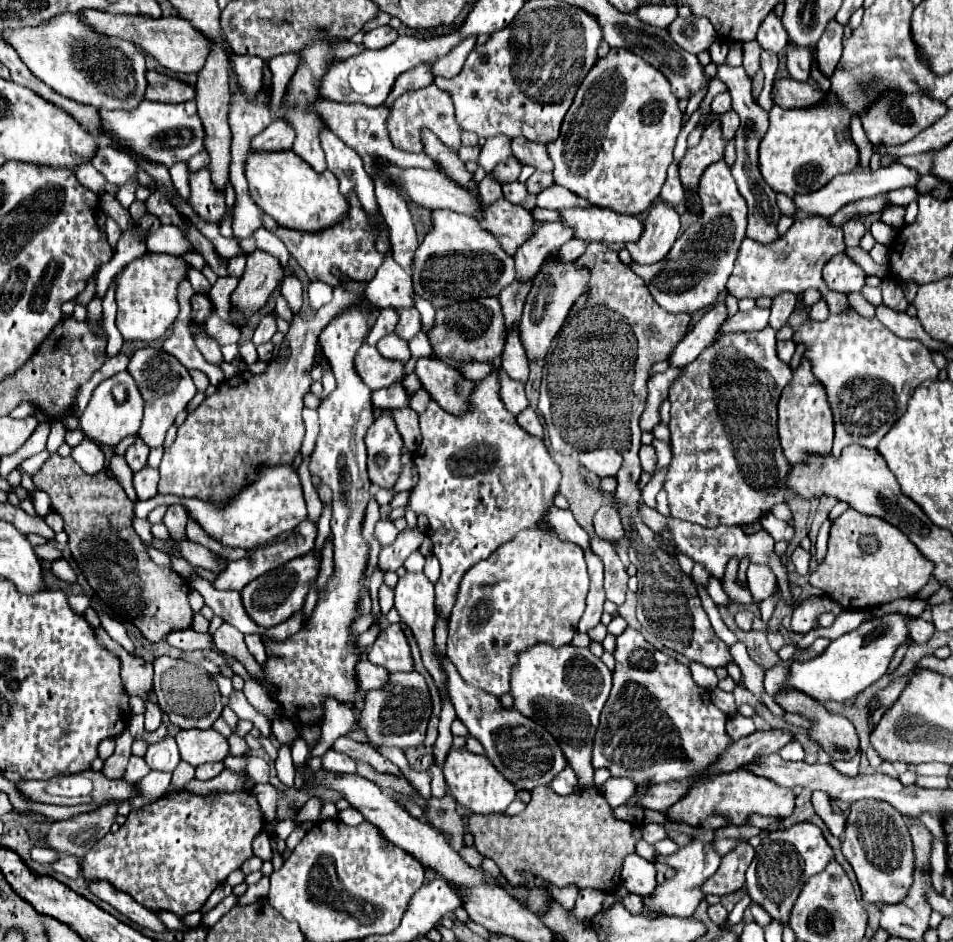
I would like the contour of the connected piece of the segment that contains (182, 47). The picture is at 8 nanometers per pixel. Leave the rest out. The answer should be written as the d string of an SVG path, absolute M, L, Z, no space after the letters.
M85 9L79 11L79 17L87 27L93 27L93 31L101 31L103 35L115 35L117 39L135 43L145 53L153 55L163 67L177 73L197 73L203 67L205 57L209 55L209 41L177 15L153 19L149 15L109 15L107 11Z

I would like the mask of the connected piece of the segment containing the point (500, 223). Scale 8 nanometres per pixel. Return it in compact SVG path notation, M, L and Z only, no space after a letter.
M505 199L485 205L485 217L479 223L497 237L509 255L513 255L515 249L531 237L531 213Z

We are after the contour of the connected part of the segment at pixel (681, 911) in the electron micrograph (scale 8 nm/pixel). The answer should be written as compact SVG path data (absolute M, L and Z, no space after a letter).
M709 817L709 819L703 823L703 829L707 829L707 831L701 833L701 835L695 835L695 837L693 837L695 841L693 841L691 845L681 847L675 855L660 855L660 859L657 859L657 861L675 867L675 869L677 869L677 875L675 875L673 879L665 879L665 883L659 885L659 887L651 893L651 897L645 899L645 909L651 911L651 913L645 913L647 917L653 917L653 913L659 913L659 911L663 911L663 913L667 913L667 915L671 915L671 917L691 917L691 915L693 915L693 911L695 911L695 907L697 907L697 903L699 903L699 901L693 901L693 891L701 891L701 883L703 883L705 879L709 879L709 877L717 871L717 867L719 867L721 855L717 855L717 853L711 849L709 843L715 839L715 837L713 837L713 829L723 827L723 825L729 825L729 821L727 821L725 817L713 817L713 819Z

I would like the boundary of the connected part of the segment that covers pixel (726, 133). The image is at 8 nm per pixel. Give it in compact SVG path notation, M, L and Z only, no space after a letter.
M727 111L723 115L719 115L719 123L721 123L721 133L725 143L729 143L735 137L735 131L739 127L739 115L735 111Z

